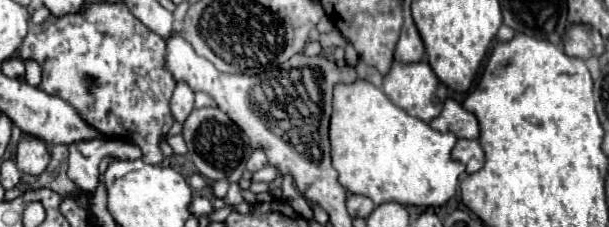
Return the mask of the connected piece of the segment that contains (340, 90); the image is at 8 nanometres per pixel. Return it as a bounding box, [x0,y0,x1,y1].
[329,79,463,207]

